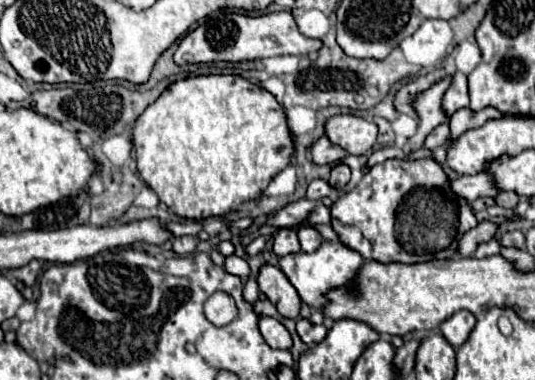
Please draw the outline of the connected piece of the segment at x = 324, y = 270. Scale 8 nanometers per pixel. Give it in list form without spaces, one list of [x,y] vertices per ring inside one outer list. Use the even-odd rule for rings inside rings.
[[[323,241],[319,249],[315,249],[313,253],[299,251],[299,253],[291,253],[279,259],[281,271],[287,275],[291,285],[297,289],[301,301],[313,309],[323,309],[327,303],[325,293],[333,287],[349,285],[361,265],[363,265],[363,257],[357,251],[343,245],[341,241]]]

